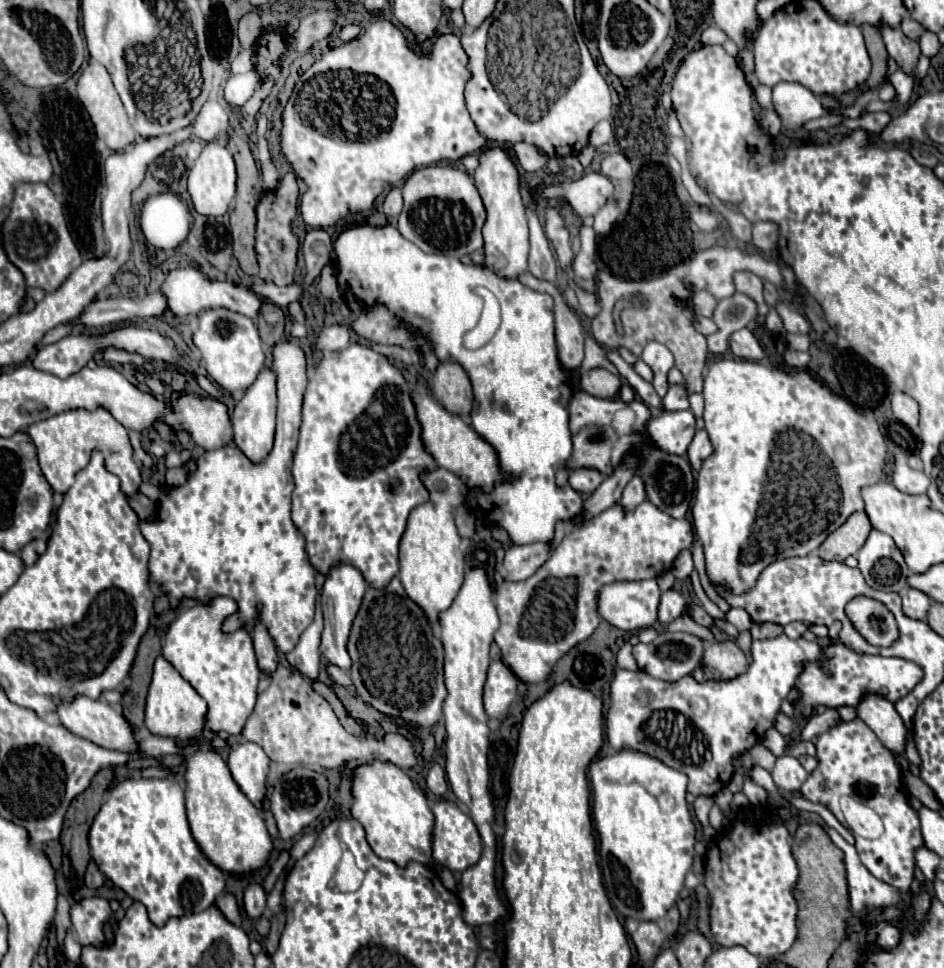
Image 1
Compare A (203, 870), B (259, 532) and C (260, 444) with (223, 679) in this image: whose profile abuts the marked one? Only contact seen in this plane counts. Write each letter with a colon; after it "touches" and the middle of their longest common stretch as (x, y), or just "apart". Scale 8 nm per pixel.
A: apart
B: touches (229, 616)
C: apart

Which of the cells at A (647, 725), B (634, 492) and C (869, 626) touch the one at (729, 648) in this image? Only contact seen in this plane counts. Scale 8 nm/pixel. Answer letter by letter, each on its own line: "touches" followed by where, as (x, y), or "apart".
A: touches (732, 677)
B: apart
C: apart

